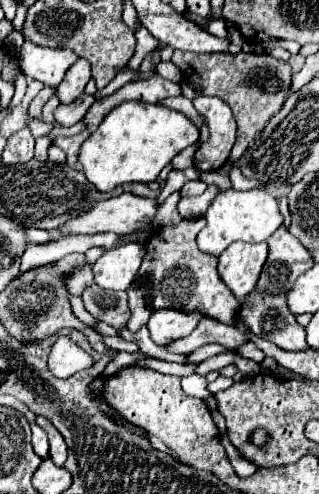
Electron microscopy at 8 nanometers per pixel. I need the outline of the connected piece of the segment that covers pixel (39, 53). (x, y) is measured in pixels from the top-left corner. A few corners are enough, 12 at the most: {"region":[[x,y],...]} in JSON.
{"region":[[24,40],[20,68],[44,86],[58,86],[78,60],[66,48]]}

